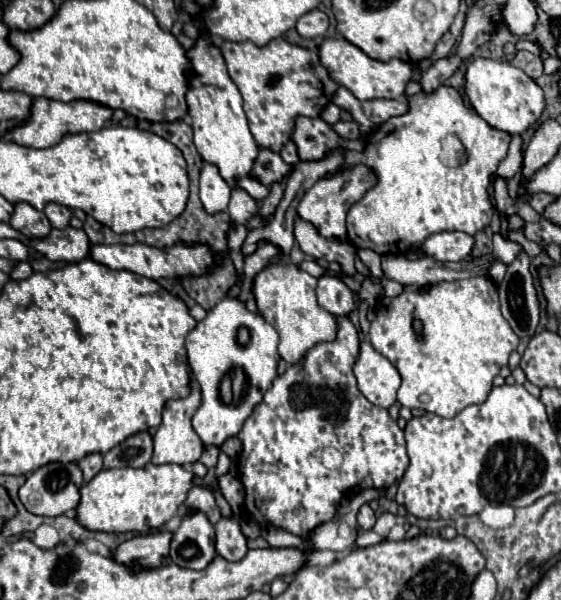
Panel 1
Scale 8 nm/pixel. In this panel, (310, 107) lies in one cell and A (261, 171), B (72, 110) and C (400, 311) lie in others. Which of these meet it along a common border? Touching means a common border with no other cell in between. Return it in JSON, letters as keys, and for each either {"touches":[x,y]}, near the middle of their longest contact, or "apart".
{"A":{"touches":[269,148]},"B":"apart","C":"apart"}

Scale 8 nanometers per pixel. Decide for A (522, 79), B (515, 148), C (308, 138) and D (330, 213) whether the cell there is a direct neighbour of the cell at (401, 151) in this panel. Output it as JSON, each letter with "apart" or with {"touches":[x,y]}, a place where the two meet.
{"A":{"touches":[483,118]},"B":{"touches":[505,155]},"C":{"touches":[357,151]},"D":{"touches":[362,196]}}

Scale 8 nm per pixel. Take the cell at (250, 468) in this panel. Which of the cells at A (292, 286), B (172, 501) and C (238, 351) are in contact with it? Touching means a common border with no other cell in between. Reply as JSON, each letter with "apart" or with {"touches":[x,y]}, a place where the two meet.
{"A":{"touches":[318,342]},"B":"apart","C":{"touches":[256,404]}}

